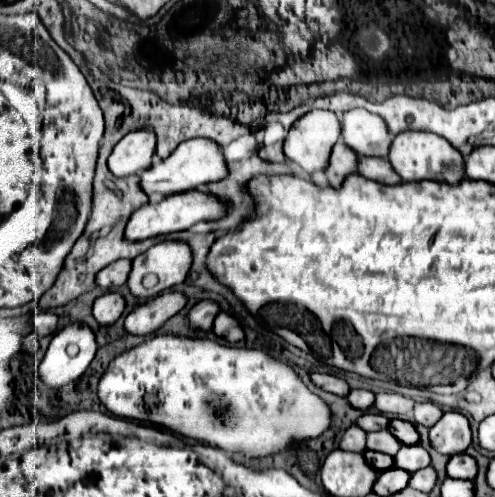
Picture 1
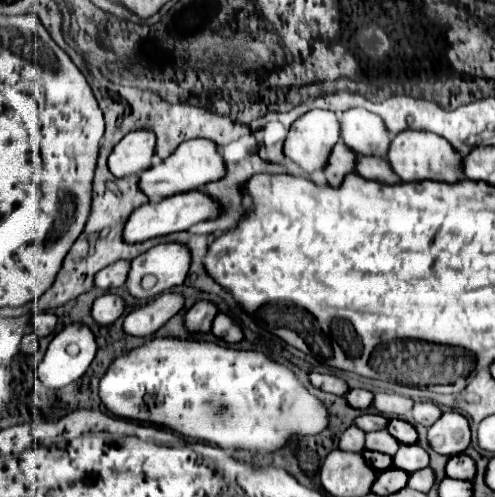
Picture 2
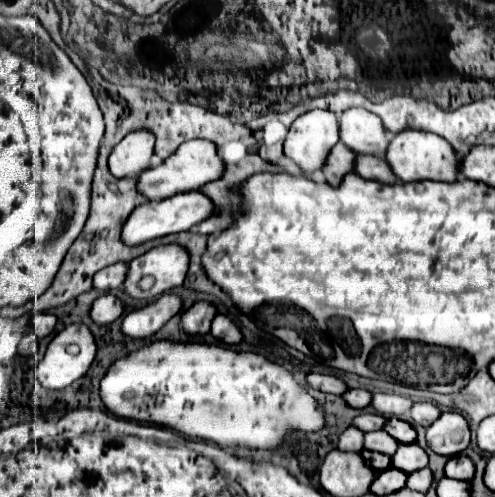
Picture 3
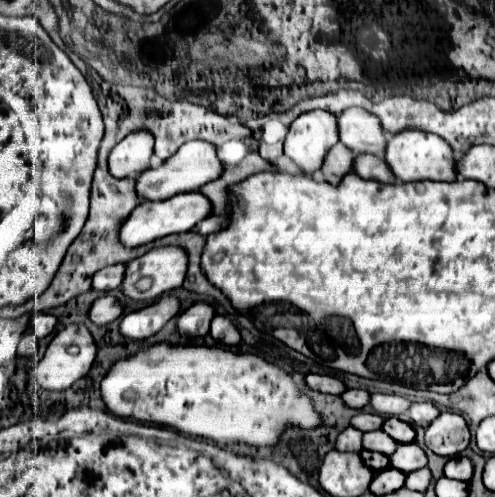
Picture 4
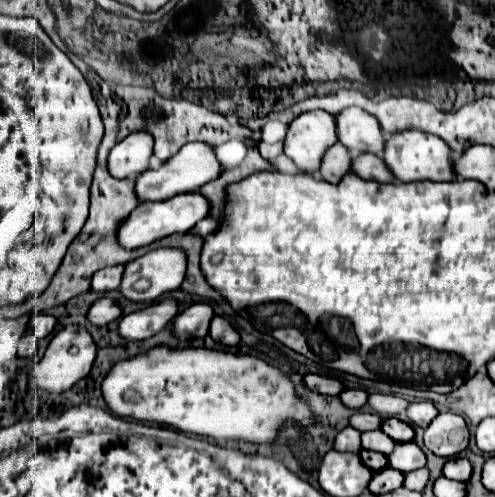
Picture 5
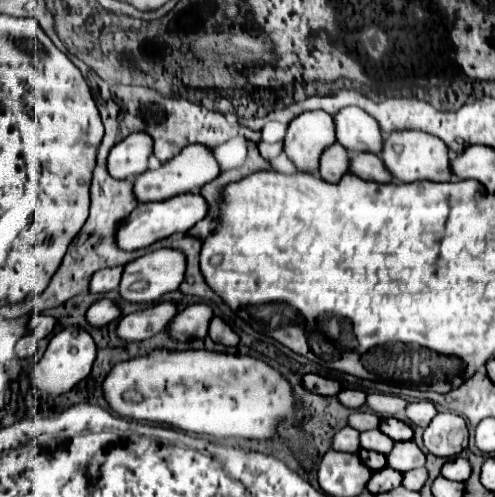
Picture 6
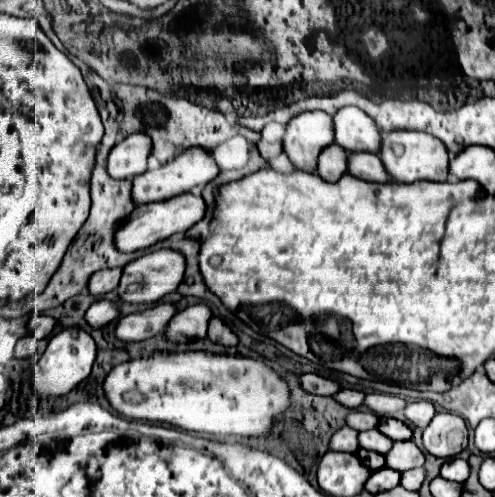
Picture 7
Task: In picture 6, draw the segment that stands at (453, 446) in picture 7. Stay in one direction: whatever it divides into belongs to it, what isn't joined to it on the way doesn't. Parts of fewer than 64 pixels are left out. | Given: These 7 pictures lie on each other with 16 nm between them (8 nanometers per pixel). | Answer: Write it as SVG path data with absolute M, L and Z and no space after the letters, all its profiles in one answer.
M452 412L436 414L424 430L424 446L434 456L454 458L468 446L468 428L462 416Z

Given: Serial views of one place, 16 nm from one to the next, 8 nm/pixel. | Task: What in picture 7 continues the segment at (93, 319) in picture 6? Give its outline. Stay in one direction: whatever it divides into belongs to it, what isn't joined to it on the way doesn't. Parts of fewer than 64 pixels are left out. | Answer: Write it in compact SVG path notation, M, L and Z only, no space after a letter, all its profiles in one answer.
M100 300L100 302L94 302L88 312L86 312L86 322L92 326L92 328L102 328L106 326L108 322L112 322L114 318L118 318L118 310L112 306L112 302L108 300Z

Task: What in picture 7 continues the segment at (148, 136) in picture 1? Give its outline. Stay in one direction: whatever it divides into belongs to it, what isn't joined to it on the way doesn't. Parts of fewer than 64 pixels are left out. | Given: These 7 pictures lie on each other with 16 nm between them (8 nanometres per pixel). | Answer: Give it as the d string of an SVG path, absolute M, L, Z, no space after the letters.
M144 134L126 136L120 144L110 150L108 174L112 178L124 180L134 178L146 170L146 158L152 150L152 142Z

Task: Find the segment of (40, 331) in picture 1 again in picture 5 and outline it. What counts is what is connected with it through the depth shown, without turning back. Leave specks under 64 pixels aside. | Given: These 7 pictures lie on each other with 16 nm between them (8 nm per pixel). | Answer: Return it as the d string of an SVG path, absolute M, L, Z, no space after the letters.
M34 314L32 316L32 322L30 322L30 330L40 340L40 338L46 338L54 330L54 324L56 324L56 318L54 316Z

